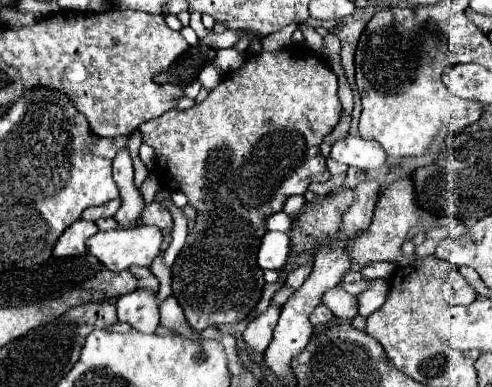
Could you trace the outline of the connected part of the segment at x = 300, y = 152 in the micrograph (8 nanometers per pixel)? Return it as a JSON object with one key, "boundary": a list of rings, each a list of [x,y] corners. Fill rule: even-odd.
{"boundary":[[[291,46],[291,48],[279,50],[279,52],[265,52],[263,50],[261,54],[247,60],[239,70],[227,74],[221,80],[221,84],[215,90],[211,90],[209,96],[201,104],[195,104],[189,110],[165,112],[157,120],[151,120],[151,122],[145,122],[145,124],[139,126],[139,130],[143,132],[143,142],[149,144],[151,148],[155,148],[155,152],[157,152],[157,158],[155,158],[155,176],[157,176],[157,180],[161,184],[165,184],[169,190],[173,190],[173,186],[175,186],[179,192],[183,192],[187,196],[189,204],[197,210],[195,230],[189,232],[187,242],[185,242],[181,254],[177,256],[177,260],[175,260],[175,264],[171,268],[173,270],[173,296],[179,300],[179,306],[183,308],[185,318],[187,318],[187,322],[191,324],[193,330],[201,332],[207,326],[235,324],[235,322],[241,322],[243,318],[247,318],[255,310],[255,306],[261,300],[263,286],[265,286],[263,270],[255,262],[255,254],[259,250],[261,238],[267,232],[265,222],[267,222],[267,218],[271,214],[283,210],[285,200],[289,196],[297,196],[297,194],[305,192],[305,190],[297,190],[297,182],[301,182],[301,180],[319,180],[323,174],[327,174],[327,164],[325,164],[325,158],[321,156],[319,146],[321,146],[323,138],[337,126],[339,114],[341,114],[341,102],[339,102],[339,96],[337,96],[337,78],[331,72],[329,64],[323,58],[319,58],[315,52],[305,48],[305,46]]]}

